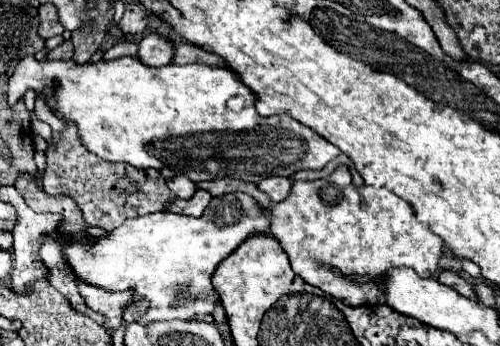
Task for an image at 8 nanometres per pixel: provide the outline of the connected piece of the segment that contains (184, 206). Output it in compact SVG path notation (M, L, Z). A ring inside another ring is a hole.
M197 189L195 195L187 201L183 199L171 199L169 203L169 209L175 211L175 213L181 213L181 215L191 215L191 217L199 217L203 213L203 209L207 207L207 203L211 201L211 195L207 191L201 191Z

